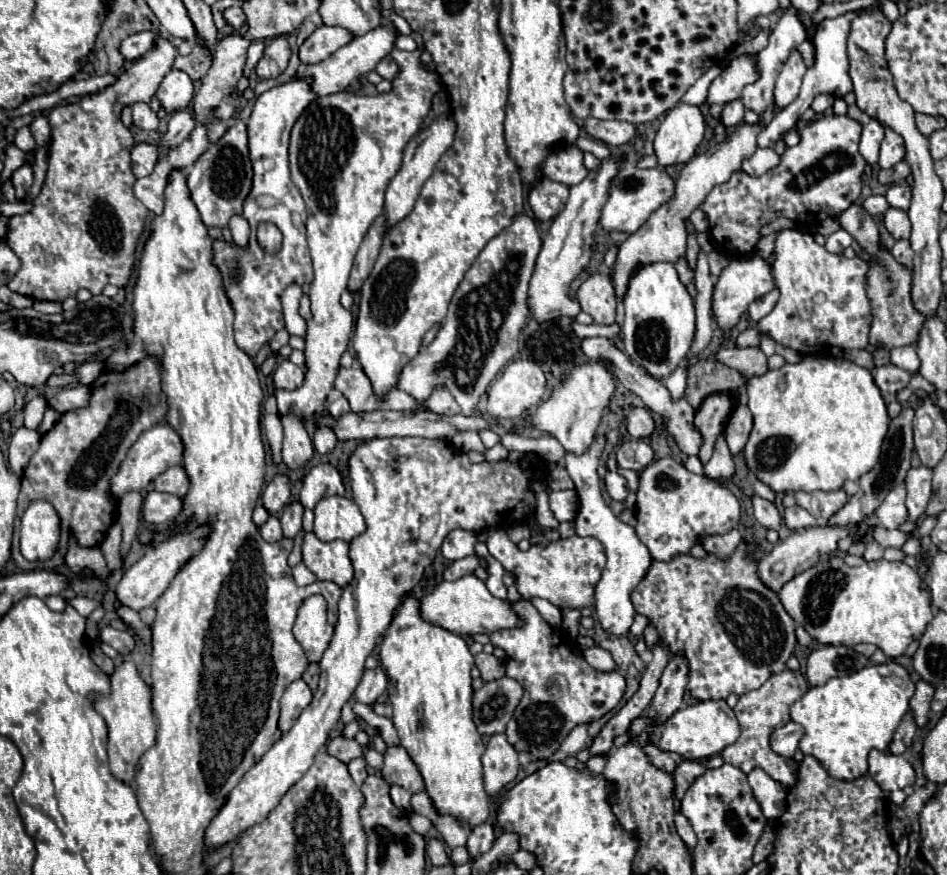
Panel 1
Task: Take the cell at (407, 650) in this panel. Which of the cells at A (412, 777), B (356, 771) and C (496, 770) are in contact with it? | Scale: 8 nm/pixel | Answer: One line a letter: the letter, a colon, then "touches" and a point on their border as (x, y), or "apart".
A: touches (415, 765)
B: apart
C: touches (482, 771)

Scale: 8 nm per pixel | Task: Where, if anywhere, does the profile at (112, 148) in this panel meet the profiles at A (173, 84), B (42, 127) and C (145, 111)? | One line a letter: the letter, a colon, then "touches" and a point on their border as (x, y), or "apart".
A: touches (161, 82)
B: touches (50, 128)
C: touches (139, 102)

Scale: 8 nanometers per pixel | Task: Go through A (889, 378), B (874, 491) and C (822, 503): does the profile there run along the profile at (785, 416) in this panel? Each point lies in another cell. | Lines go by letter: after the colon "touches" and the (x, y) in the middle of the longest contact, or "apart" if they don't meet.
A: touches (877, 386)
B: touches (880, 451)
C: touches (818, 490)

